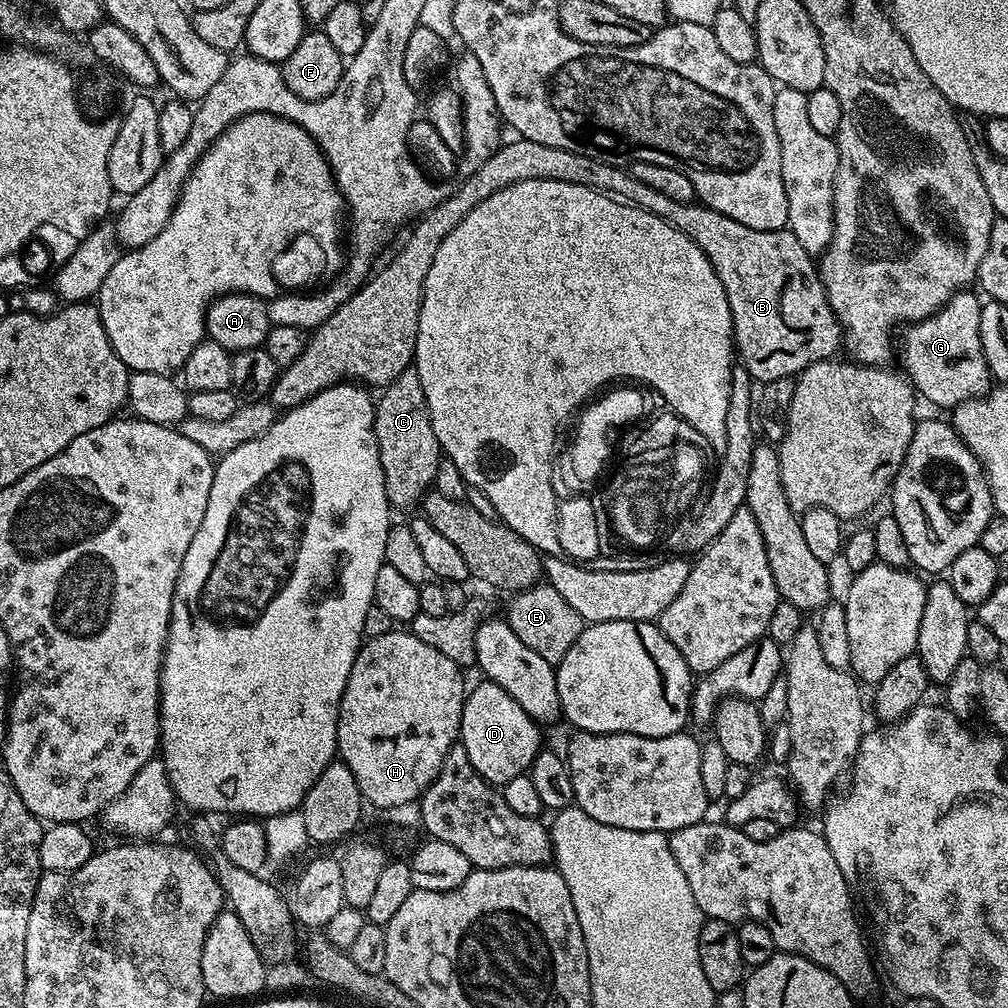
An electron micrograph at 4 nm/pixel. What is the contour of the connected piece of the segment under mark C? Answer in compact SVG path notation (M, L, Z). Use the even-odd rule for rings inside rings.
M415 367L404 370L381 391L376 403L375 440L378 442L389 503L396 507L421 501L435 483L442 453L440 443L434 437L425 391Z

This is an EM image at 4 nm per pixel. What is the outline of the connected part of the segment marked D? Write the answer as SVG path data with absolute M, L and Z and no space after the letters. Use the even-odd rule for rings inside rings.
M481 679L479 683L473 688L471 685L470 691L464 697L458 743L466 750L466 754L470 758L470 766L474 766L474 770L478 770L478 774L487 784L502 786L506 782L510 782L510 778L525 775L531 768L534 758L542 747L542 741L540 741L542 728L530 718L530 714L526 714L526 710L522 710L522 706L518 706L518 702L514 702L514 698L510 698L510 694L506 694L506 690L502 690L502 686L485 679Z

